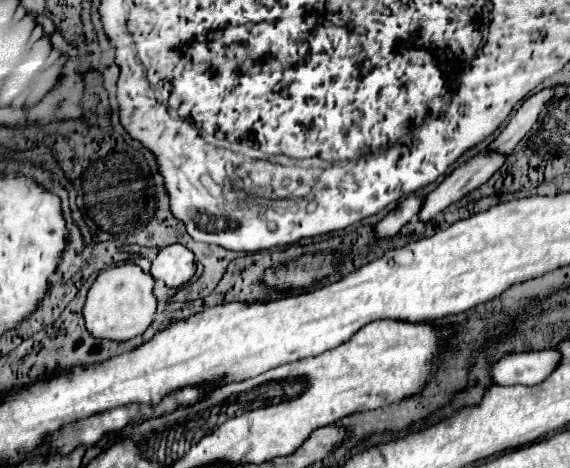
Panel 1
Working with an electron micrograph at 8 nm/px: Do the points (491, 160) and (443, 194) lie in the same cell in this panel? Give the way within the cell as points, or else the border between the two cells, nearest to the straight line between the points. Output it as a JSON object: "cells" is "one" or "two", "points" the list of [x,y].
{"cells":"one","points":[[470,172]]}

